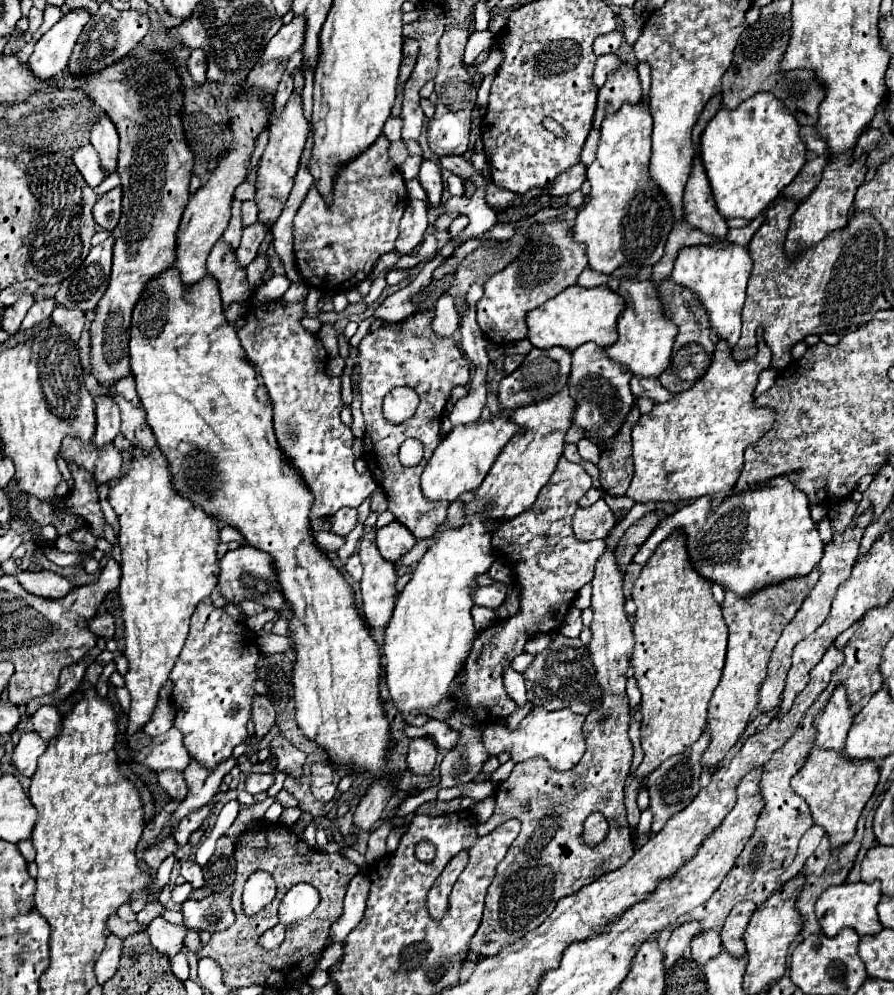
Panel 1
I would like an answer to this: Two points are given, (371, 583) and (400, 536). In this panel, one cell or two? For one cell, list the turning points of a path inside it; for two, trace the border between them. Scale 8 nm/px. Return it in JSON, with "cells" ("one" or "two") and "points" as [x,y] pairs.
{"cells":"two","points":[[376,529],[376,542],[379,551],[383,556],[383,559],[385,559],[385,561],[388,561],[389,563],[395,564]]}

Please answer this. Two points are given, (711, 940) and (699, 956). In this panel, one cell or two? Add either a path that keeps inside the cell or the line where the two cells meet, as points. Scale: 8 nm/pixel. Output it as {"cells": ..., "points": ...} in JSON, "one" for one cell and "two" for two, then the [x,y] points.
{"cells":"one","points":[[707,948]]}

